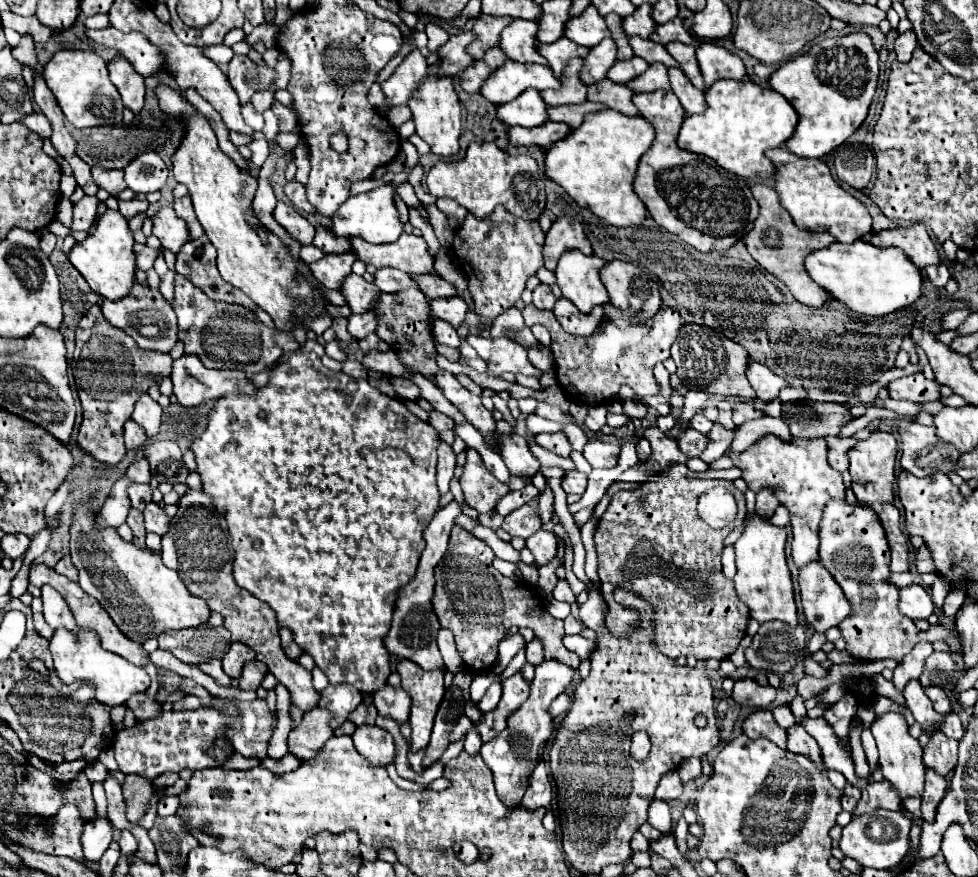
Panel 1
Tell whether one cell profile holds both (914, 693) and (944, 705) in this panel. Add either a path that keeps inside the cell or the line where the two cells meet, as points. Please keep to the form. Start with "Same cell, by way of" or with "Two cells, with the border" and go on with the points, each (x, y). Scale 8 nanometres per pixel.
Two cells, with the border (924, 687), (924, 692), (926, 693), (926, 696), (928, 696), (928, 698), (932, 701), (934, 710), (938, 712), (938, 714), (946, 715)

